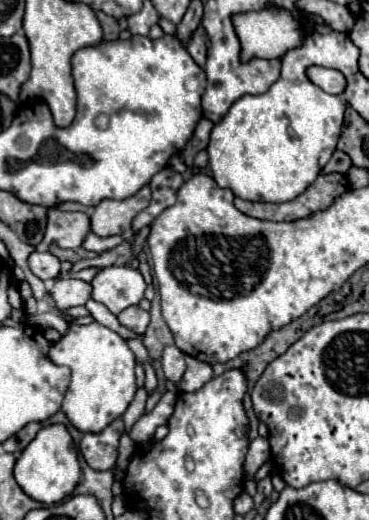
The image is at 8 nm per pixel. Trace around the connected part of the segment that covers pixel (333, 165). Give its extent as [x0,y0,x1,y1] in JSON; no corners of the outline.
[321,151,353,173]

